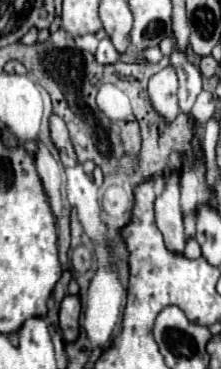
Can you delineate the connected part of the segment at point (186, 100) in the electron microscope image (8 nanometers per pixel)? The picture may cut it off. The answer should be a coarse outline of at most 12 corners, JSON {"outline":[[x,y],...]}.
{"outline":[[177,48],[171,64],[179,76],[179,106],[189,112],[201,92],[201,72]]}

